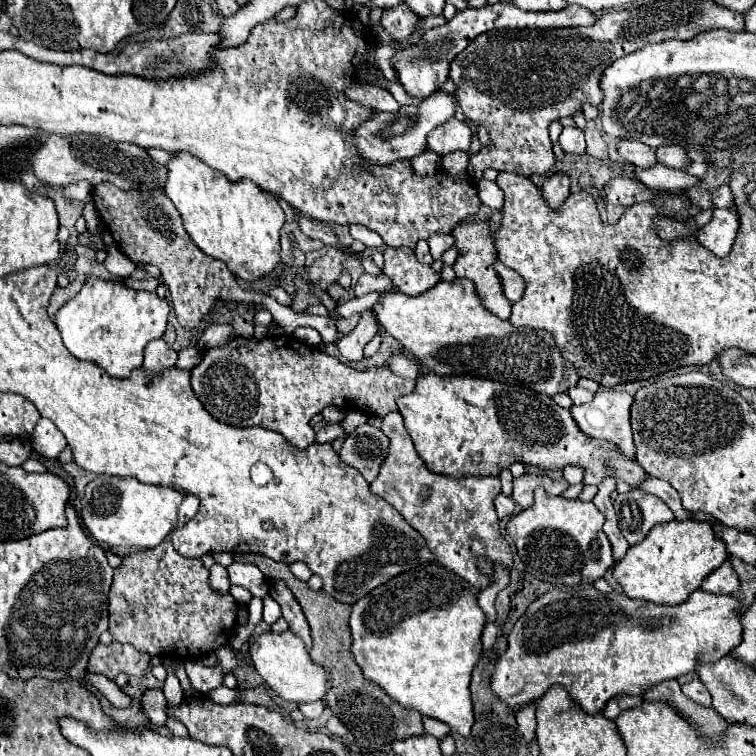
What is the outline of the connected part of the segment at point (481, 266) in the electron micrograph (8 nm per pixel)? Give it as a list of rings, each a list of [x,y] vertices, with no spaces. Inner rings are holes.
[[[472,221],[472,223],[460,223],[452,235],[456,237],[456,243],[464,243],[464,253],[456,259],[454,271],[456,277],[466,277],[474,281],[478,297],[490,313],[494,313],[500,319],[510,319],[510,301],[504,297],[502,287],[500,287],[500,277],[494,271],[494,261],[496,261],[496,247],[492,243],[492,231],[488,221]]]

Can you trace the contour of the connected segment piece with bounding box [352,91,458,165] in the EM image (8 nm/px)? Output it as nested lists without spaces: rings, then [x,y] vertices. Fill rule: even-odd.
[[[436,91],[434,95],[424,99],[420,105],[400,107],[400,111],[396,113],[378,111],[376,115],[370,115],[366,121],[362,121],[358,129],[352,131],[356,151],[366,163],[372,163],[372,165],[388,165],[398,159],[410,159],[424,151],[424,143],[432,127],[438,127],[440,123],[448,121],[448,117],[454,117],[456,105],[458,103],[454,95]]]

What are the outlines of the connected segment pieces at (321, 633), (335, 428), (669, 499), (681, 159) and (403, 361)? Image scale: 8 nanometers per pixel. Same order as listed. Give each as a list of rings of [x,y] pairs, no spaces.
[[[238,553],[238,555],[234,555],[234,559],[244,561],[244,563],[254,563],[268,579],[284,581],[288,585],[288,589],[292,591],[292,595],[300,603],[300,607],[306,615],[306,621],[310,625],[310,631],[312,631],[310,657],[312,657],[314,663],[320,663],[330,675],[328,677],[330,689],[326,693],[326,703],[332,709],[332,713],[348,727],[348,731],[358,741],[370,741],[370,743],[376,743],[376,745],[386,745],[386,743],[392,743],[396,739],[406,739],[406,737],[414,737],[414,735],[424,733],[422,715],[418,711],[400,707],[400,703],[388,699],[388,695],[384,695],[384,691],[380,691],[380,687],[376,687],[376,683],[368,683],[360,675],[360,667],[356,667],[356,663],[350,655],[350,631],[348,631],[348,615],[350,615],[350,609],[352,609],[350,605],[338,603],[336,599],[332,599],[324,591],[314,593],[304,581],[296,579],[290,573],[286,563],[276,563],[276,561],[268,559],[266,555]]]
[[[330,423],[330,425],[324,425],[322,429],[316,431],[314,441],[316,441],[316,443],[326,443],[326,441],[334,441],[334,439],[338,439],[338,437],[342,437],[340,425],[338,425],[338,423]]]
[[[650,477],[650,479],[646,479],[646,481],[640,485],[640,489],[644,489],[646,493],[652,493],[652,495],[656,495],[656,497],[660,497],[660,499],[674,511],[676,521],[692,519],[692,513],[682,507],[680,497],[678,497],[678,491],[676,491],[668,481],[660,481],[660,479]]]
[[[668,145],[668,147],[658,147],[656,149],[656,161],[674,169],[682,169],[686,163],[690,163],[690,159],[686,157],[686,149],[676,147],[676,145]]]
[[[392,357],[388,363],[390,363],[390,371],[394,375],[404,377],[404,379],[416,379],[418,361],[414,361],[410,357]]]

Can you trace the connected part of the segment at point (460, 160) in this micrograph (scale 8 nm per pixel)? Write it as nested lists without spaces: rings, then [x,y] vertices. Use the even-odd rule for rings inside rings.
[[[454,151],[454,153],[448,153],[442,157],[442,169],[450,175],[450,177],[466,177],[468,171],[468,153],[464,151]]]

